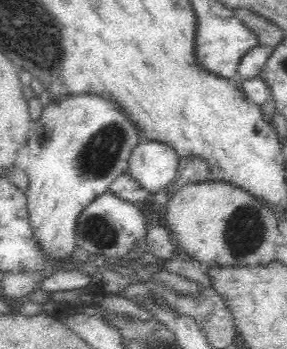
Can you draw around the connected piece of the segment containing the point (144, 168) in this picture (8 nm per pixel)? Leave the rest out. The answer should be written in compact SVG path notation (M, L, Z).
M140 138L128 160L128 176L150 194L168 188L180 168L180 158L170 146L144 138Z

